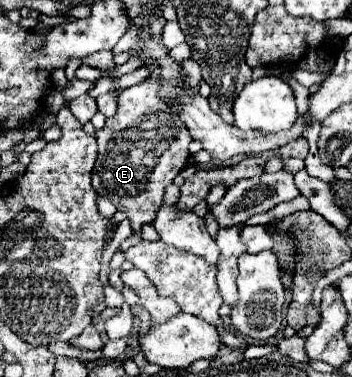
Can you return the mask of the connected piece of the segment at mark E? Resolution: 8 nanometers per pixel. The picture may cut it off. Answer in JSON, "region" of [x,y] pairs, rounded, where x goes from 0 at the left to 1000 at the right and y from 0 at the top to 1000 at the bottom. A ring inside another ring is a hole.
{"region":[[[420,207],[347,239],[335,297],[267,355],[278,371],[278,419],[261,451],[261,499],[358,568],[381,615],[398,615],[403,594],[438,589],[472,493],[534,435],[534,387],[551,371],[506,313],[511,265],[466,265],[449,255],[455,239],[460,207]]]}

